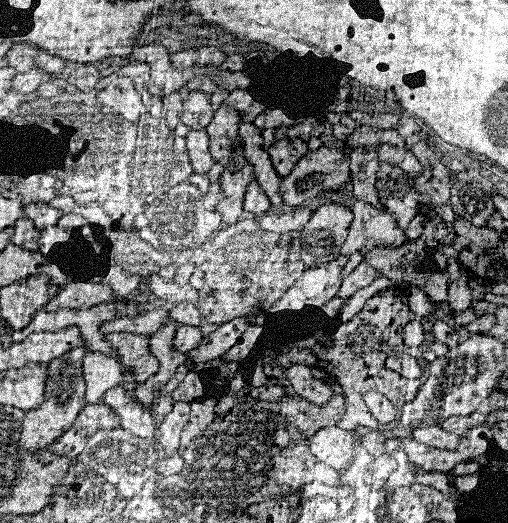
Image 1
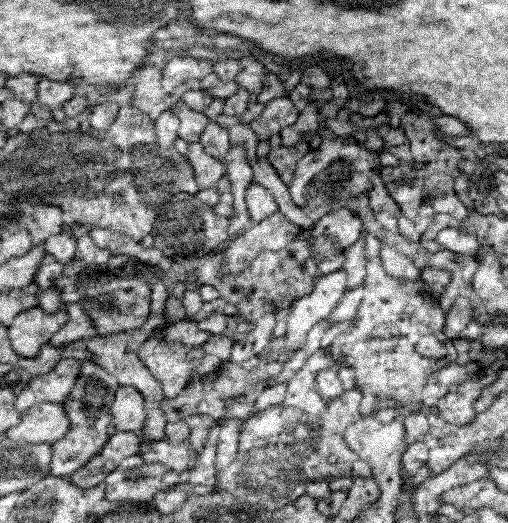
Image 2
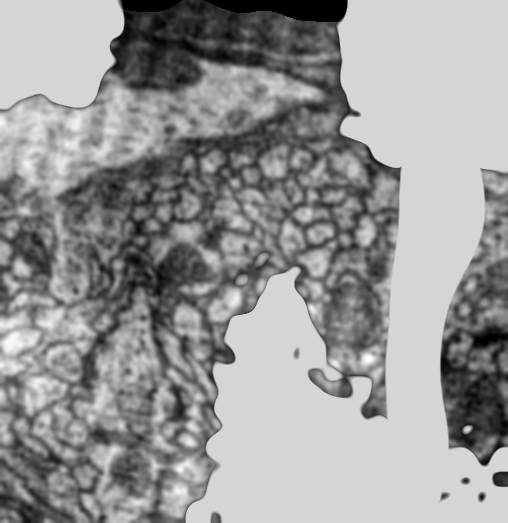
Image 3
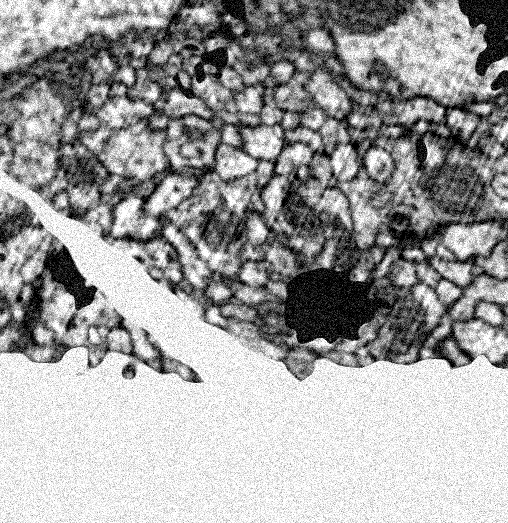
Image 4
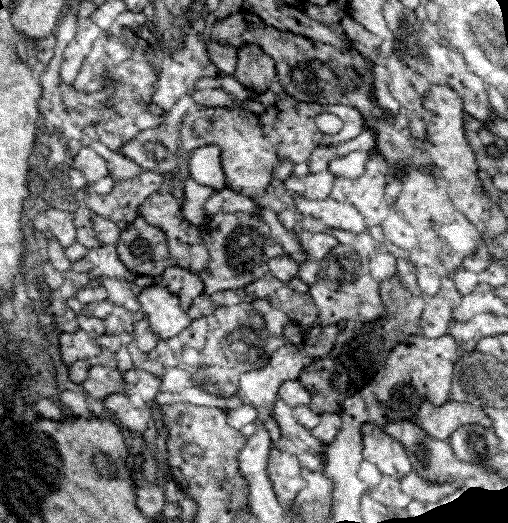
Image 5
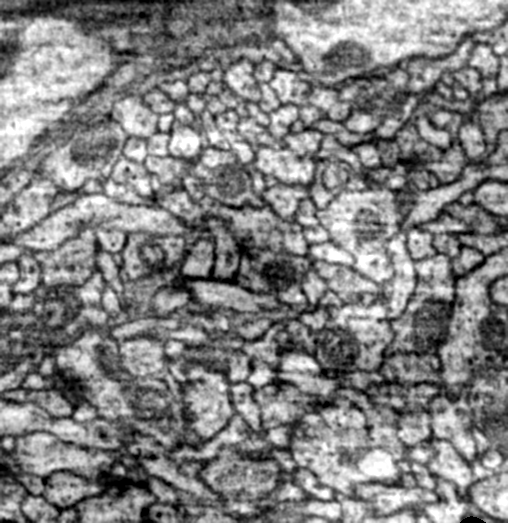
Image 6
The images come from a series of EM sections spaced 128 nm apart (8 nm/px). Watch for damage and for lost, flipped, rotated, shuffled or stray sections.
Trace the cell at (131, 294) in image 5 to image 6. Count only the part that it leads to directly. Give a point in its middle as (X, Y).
(256, 136)

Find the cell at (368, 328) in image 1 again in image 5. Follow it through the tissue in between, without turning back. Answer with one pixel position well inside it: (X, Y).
(250, 145)

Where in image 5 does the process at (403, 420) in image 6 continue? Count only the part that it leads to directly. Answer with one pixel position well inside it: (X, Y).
(438, 309)

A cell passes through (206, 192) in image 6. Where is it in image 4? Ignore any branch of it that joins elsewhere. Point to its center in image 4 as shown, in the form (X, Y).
(190, 143)

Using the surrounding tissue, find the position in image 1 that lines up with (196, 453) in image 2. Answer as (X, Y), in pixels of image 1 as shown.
(163, 435)

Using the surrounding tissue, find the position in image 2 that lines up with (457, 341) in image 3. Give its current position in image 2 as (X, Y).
(122, 230)

